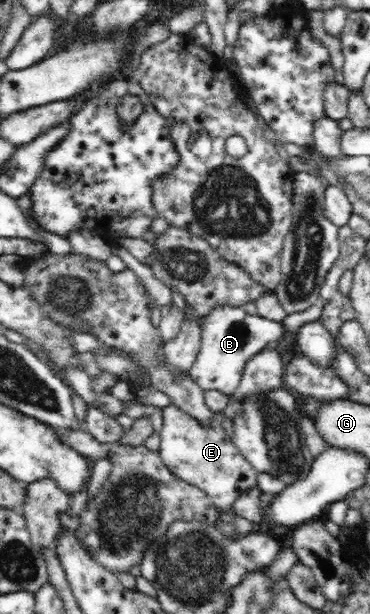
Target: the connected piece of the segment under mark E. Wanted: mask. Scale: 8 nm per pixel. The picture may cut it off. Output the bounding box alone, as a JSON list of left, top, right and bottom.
[159,405,258,514]

